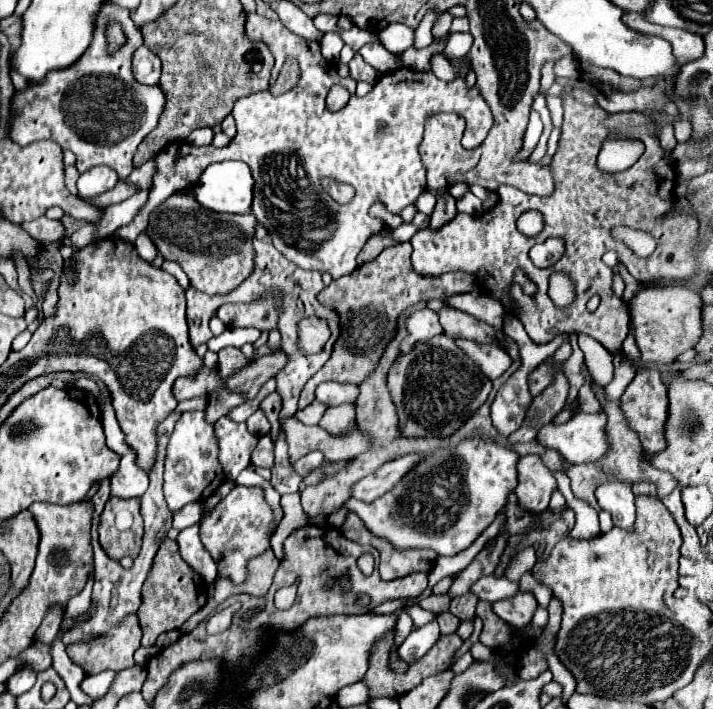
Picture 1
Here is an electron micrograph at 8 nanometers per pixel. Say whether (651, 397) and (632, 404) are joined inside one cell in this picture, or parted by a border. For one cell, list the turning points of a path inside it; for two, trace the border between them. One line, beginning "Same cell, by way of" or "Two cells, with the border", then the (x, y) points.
Same cell, by way of (644, 403)

